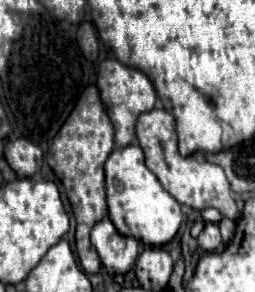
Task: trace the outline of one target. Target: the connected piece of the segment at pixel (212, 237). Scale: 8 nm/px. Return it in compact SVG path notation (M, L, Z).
M207 222L207 224L205 224L205 230L199 234L197 242L199 242L199 248L205 250L205 252L215 252L215 250L219 250L219 248L221 248L219 226Z

